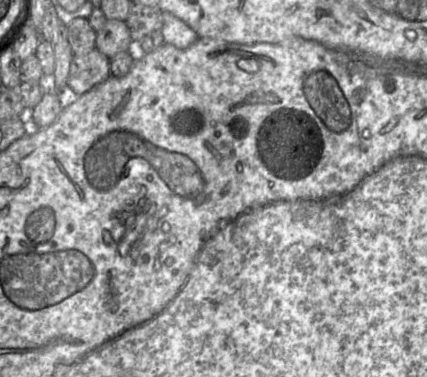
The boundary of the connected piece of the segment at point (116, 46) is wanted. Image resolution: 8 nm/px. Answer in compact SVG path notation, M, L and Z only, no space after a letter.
M107 19L103 28L97 31L95 48L110 59L117 53L131 51L133 45L125 21Z

